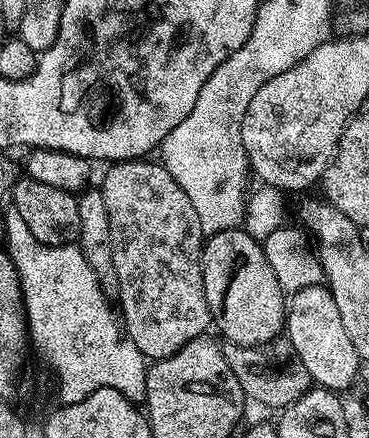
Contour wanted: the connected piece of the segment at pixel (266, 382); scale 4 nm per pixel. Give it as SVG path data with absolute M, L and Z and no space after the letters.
M287 341L269 342L267 346L234 346L224 350L226 360L238 376L245 399L261 402L275 412L283 411L285 406L294 404L313 385L313 380Z

